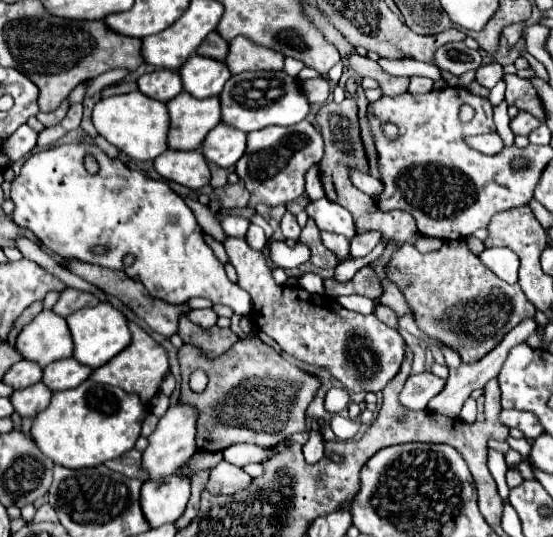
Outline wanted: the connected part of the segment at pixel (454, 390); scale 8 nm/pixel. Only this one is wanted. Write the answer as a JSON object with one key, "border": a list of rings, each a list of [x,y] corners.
{"border":[[[525,319],[525,321],[521,321],[515,329],[511,329],[511,331],[505,335],[505,339],[503,339],[495,349],[491,349],[483,359],[479,359],[479,361],[475,361],[475,363],[469,363],[469,365],[461,363],[457,369],[449,369],[447,383],[445,383],[443,391],[441,391],[439,395],[435,395],[435,397],[429,401],[429,409],[435,411],[435,413],[441,413],[441,415],[447,415],[447,417],[459,417],[459,411],[461,411],[465,399],[467,399],[475,389],[483,389],[489,379],[495,379],[495,377],[499,375],[501,367],[503,367],[503,361],[505,361],[509,349],[515,347],[515,345],[519,345],[519,343],[525,343],[525,339],[527,339],[535,329],[537,329],[537,327],[535,327],[535,321],[533,321],[533,319]]]}

